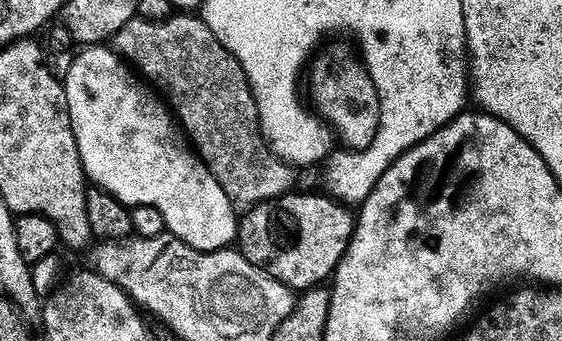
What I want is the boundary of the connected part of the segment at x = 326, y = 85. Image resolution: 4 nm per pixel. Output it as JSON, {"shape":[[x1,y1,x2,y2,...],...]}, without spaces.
{"shape":[[337,45,326,53,321,53,313,61,313,101,319,112,325,116,324,124,334,134,341,136,341,141,349,151,360,151,371,147,374,136,381,126,381,100,375,83,368,69,345,45]]}

